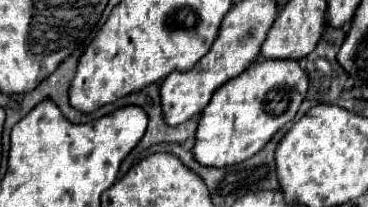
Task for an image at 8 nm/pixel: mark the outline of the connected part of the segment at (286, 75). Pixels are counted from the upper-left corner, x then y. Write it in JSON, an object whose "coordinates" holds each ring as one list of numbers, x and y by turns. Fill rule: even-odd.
{"coordinates":[[257,60,215,92,199,118,193,154,203,166,231,166,257,154,275,132,295,118,309,88,309,76,297,60]]}

